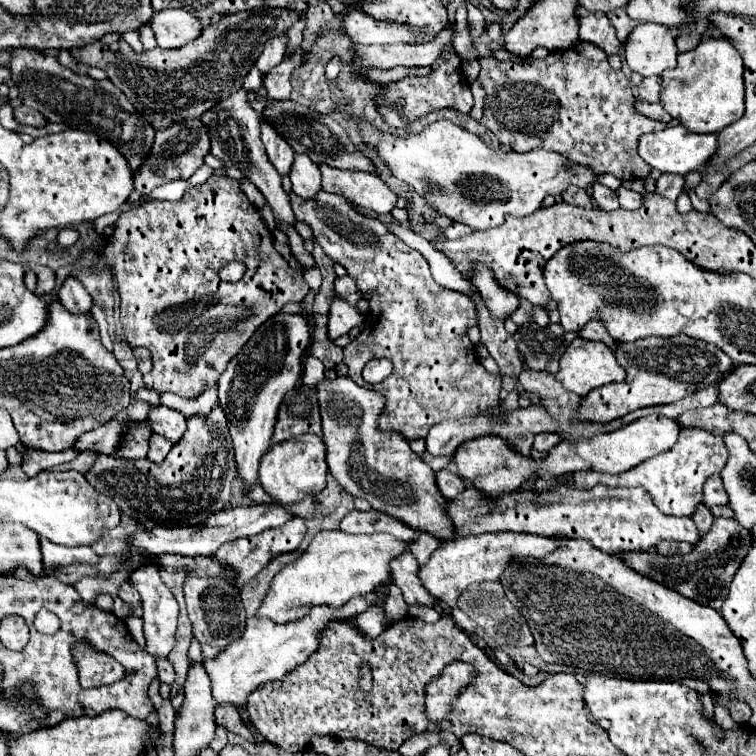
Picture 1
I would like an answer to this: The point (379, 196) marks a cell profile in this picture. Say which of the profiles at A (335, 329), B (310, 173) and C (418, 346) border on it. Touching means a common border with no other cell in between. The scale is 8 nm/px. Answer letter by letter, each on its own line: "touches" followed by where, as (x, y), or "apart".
A: apart
B: touches (320, 175)
C: touches (341, 196)

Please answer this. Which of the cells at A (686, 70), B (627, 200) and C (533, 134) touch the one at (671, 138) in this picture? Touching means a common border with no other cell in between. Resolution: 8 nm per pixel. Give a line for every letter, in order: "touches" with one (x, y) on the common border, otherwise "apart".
A: touches (694, 131)
B: apart
C: touches (637, 141)

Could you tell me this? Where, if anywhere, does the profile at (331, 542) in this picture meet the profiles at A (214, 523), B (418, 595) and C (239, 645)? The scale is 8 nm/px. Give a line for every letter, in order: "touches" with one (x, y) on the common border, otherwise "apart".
A: apart
B: touches (391, 560)
C: touches (311, 609)

